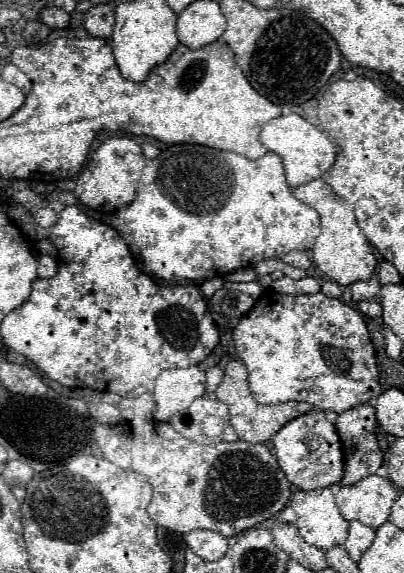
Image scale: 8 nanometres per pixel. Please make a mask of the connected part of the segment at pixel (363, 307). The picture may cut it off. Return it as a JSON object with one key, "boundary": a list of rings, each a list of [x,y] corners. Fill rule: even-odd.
{"boundary":[[[362,300],[356,308],[358,308],[360,314],[370,316],[370,318],[376,318],[376,316],[382,314],[382,306],[380,306],[376,300]]]}

